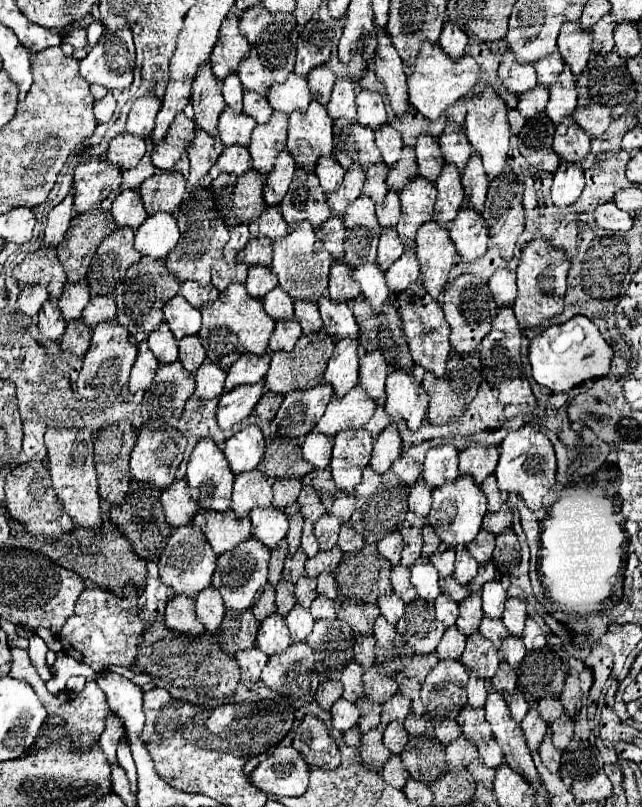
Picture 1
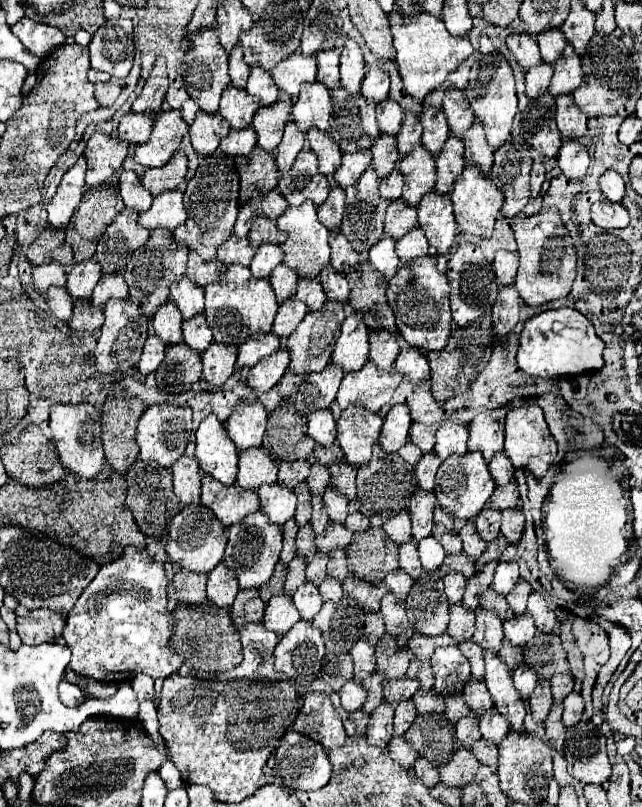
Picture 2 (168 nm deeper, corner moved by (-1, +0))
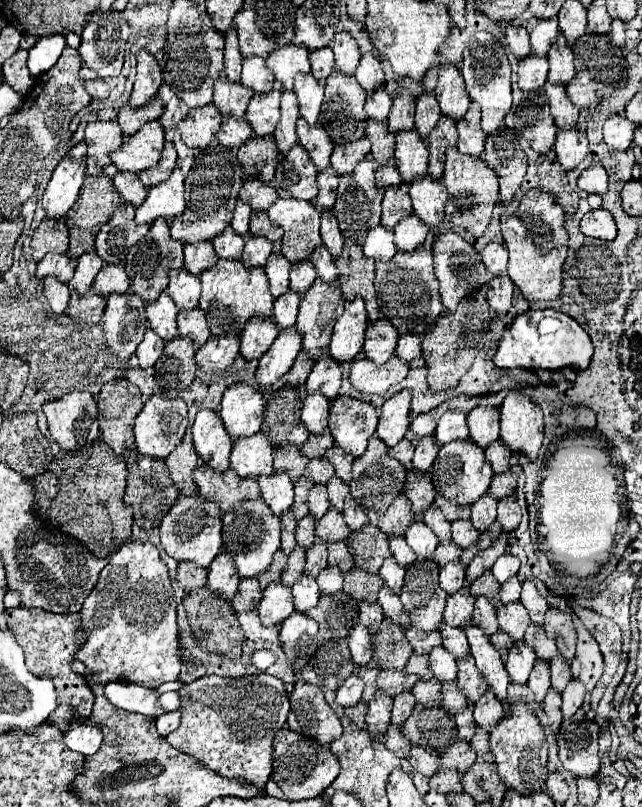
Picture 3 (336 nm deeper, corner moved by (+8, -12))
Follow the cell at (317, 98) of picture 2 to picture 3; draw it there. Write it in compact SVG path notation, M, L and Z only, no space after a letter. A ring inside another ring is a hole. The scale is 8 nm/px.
M297 75L295 79L295 95L299 117L307 121L307 125L315 125L323 101L323 85L319 85L313 75Z

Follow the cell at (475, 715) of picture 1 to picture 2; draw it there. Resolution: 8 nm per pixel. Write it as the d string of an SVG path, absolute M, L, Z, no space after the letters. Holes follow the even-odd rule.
M470 677L466 681L466 687L464 687L464 699L466 699L466 703L472 707L472 711L478 717L482 717L494 705L494 701L490 699L490 693L488 693L488 687L486 687L484 679Z

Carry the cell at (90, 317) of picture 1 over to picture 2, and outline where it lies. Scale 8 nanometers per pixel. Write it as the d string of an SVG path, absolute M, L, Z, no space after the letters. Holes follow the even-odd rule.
M112 273L102 275L98 285L94 287L92 293L92 303L94 305L104 305L110 299L126 299L128 297L128 285L124 281L122 273Z

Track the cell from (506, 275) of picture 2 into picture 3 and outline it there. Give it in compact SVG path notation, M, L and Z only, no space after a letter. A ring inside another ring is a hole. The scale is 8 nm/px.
M489 243L483 251L481 251L481 257L483 257L483 265L487 267L487 271L497 277L497 275L503 275L507 271L507 251L503 245L499 243Z

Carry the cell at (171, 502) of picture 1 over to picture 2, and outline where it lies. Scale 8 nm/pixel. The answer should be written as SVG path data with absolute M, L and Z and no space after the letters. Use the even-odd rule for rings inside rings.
M182 455L172 463L174 473L174 491L180 497L182 505L200 503L200 469L194 455Z

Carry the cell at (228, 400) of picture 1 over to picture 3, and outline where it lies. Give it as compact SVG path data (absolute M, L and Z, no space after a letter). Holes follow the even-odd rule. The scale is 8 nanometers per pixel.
M291 327L289 331L281 331L279 337L273 341L271 349L259 359L255 381L261 389L271 387L275 381L279 381L293 365L301 345L301 335Z

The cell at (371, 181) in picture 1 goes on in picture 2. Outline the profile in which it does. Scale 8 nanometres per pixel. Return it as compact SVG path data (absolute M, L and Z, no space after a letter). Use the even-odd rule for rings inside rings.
M378 135L372 147L372 165L378 173L380 179L384 179L398 161L398 149L396 149L396 139L392 135Z

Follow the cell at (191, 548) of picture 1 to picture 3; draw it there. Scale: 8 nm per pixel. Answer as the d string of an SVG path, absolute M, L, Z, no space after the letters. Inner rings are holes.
M197 493L191 497L179 495L169 513L161 521L161 547L175 561L191 561L195 567L209 567L211 561L221 553L221 511L217 503L201 499Z

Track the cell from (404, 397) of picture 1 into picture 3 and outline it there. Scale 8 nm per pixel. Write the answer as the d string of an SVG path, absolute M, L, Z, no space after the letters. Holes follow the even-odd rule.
M417 335L399 337L395 357L399 357L405 363L413 363L415 357L421 357L421 339L417 339Z

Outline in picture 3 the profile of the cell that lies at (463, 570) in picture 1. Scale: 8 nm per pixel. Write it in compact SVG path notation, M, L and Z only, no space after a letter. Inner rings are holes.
M455 521L451 525L451 533L453 533L453 543L459 547L459 549L467 549L473 545L473 541L479 539L479 533L471 527L473 523L471 521Z

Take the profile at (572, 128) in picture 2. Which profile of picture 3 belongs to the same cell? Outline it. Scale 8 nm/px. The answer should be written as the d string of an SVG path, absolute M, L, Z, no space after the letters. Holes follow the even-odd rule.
M545 83L543 89L549 97L551 115L553 115L553 121L557 123L557 129L575 129L579 111L573 107L573 103L569 103L569 99L565 95L565 87L561 87L559 83L557 85Z

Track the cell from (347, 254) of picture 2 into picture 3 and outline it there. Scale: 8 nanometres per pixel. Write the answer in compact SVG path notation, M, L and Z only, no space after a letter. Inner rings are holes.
M327 211L321 215L321 237L323 237L325 247L331 251L331 255L339 257L341 249L343 249L343 237L339 233L337 219L335 219L333 211Z

